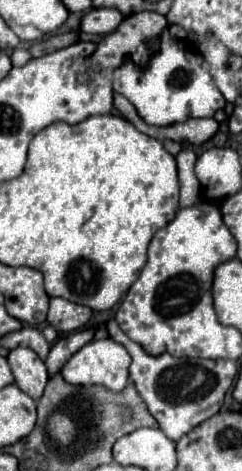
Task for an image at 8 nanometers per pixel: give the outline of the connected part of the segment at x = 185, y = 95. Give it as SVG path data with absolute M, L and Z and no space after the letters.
M167 25L161 33L161 51L149 61L145 69L125 63L123 67L115 69L113 73L113 89L115 93L125 95L137 109L139 117L149 125L173 125L181 123L183 119L195 119L195 117L213 117L217 109L225 107L225 97L217 87L207 87L207 71L193 59L191 55L191 33L185 31L179 25Z

